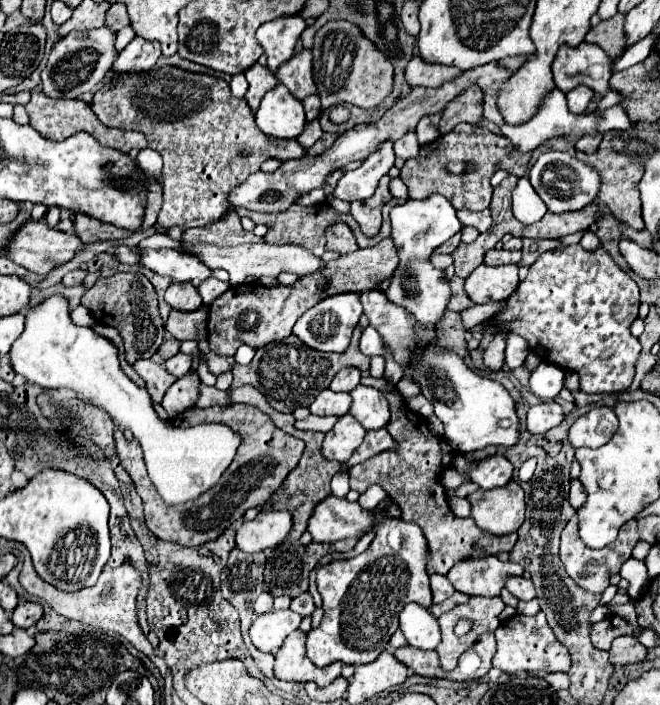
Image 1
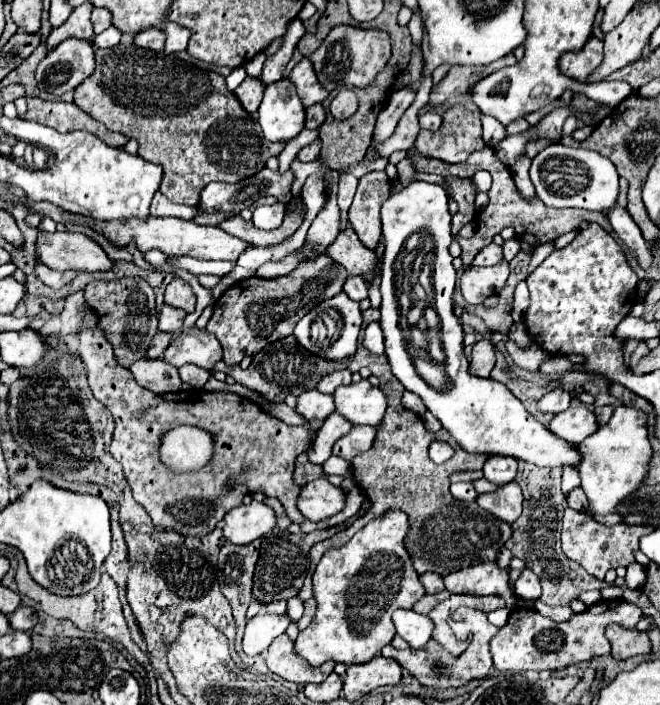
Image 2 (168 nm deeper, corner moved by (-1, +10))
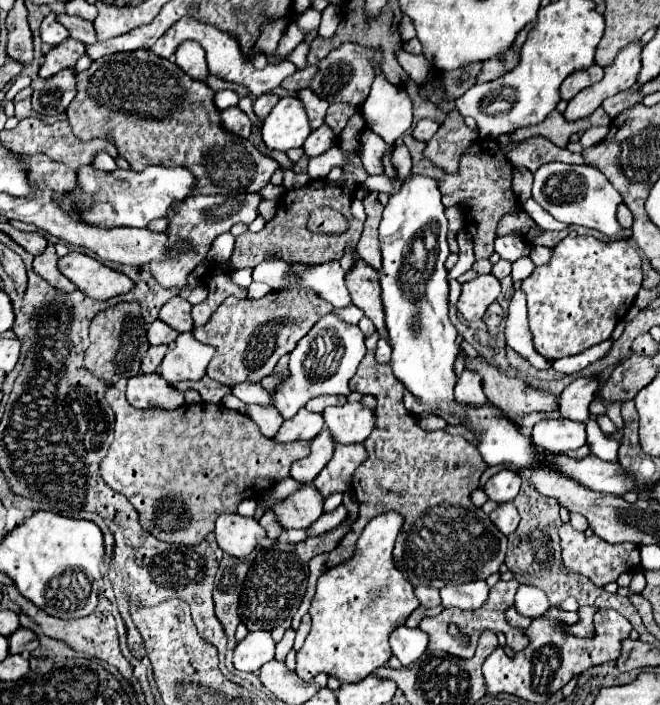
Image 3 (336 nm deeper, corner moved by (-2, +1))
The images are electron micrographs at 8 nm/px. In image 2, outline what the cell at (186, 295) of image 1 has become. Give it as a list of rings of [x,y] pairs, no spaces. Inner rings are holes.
[[[175,276],[165,290],[165,304],[183,308],[185,312],[193,312],[195,310],[195,294],[187,282],[183,282],[179,276]]]

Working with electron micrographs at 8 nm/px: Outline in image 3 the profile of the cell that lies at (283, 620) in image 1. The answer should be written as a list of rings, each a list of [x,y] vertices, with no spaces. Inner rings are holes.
[[[254,631],[242,639],[236,649],[232,663],[238,671],[258,671],[264,663],[274,659],[274,641],[268,631]]]

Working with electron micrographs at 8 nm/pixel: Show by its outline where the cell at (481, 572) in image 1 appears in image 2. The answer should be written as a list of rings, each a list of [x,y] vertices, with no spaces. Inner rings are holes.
[[[481,562],[445,576],[445,588],[453,594],[495,594],[507,602],[507,608],[513,608],[517,604],[517,596],[507,582],[509,568],[501,570],[497,562]]]

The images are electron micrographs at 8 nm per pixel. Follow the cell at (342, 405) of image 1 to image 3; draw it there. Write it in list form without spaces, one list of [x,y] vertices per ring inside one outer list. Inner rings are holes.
[[[300,409],[294,419],[284,421],[282,427],[276,433],[276,443],[288,443],[288,441],[312,441],[324,427],[324,419],[320,413],[308,413],[306,409]]]

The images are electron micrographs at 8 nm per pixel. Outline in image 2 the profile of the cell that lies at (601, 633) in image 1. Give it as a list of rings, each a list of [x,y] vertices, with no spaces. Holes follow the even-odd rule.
[[[601,600],[581,614],[573,614],[567,622],[555,622],[533,608],[515,606],[509,614],[507,624],[491,640],[493,666],[499,672],[521,672],[521,670],[559,670],[571,664],[587,662],[595,656],[609,654],[609,642],[605,638],[605,628],[609,622],[621,624],[623,628],[635,628],[643,612],[635,604],[625,600]]]

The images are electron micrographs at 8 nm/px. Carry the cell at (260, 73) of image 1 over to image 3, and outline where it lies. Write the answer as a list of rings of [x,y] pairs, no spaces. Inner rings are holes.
[[[230,107],[230,109],[222,111],[220,113],[220,125],[228,133],[234,133],[234,135],[238,135],[242,139],[248,139],[250,131],[252,131],[252,123],[250,123],[248,115],[242,113],[238,107]]]

